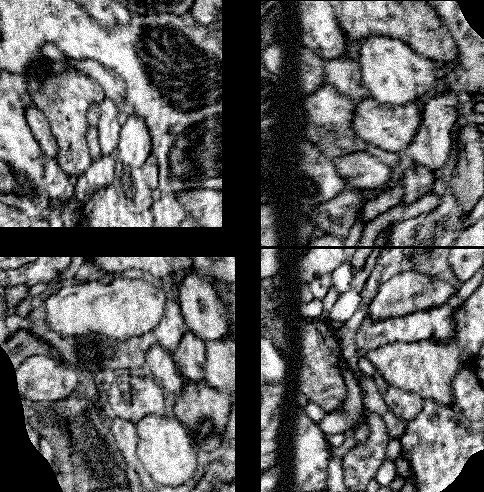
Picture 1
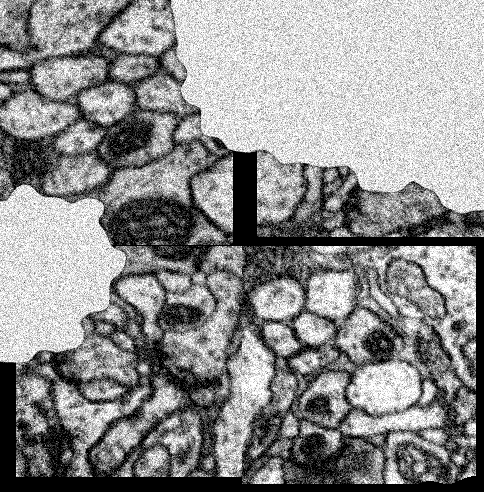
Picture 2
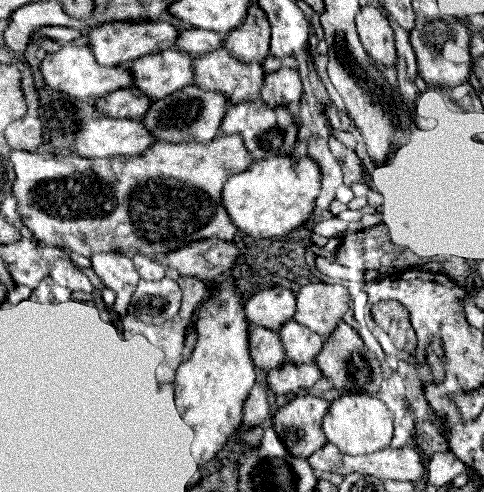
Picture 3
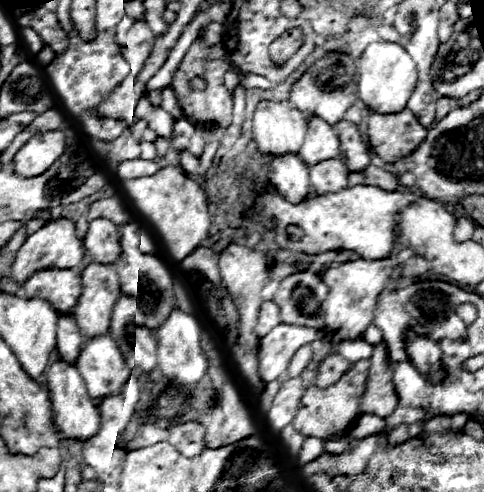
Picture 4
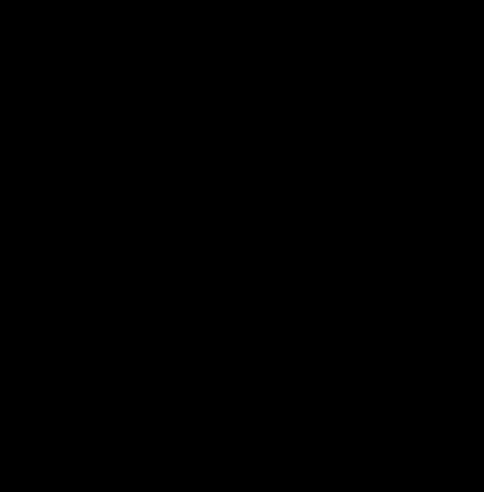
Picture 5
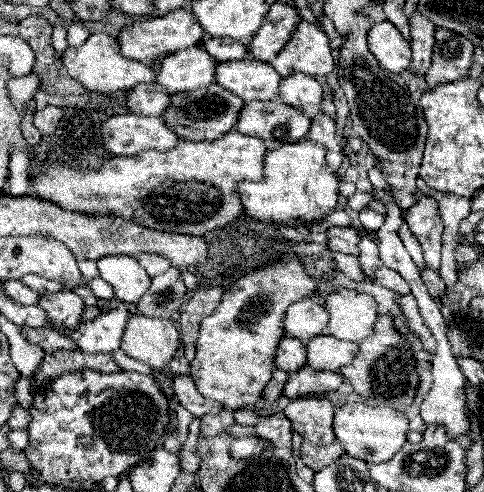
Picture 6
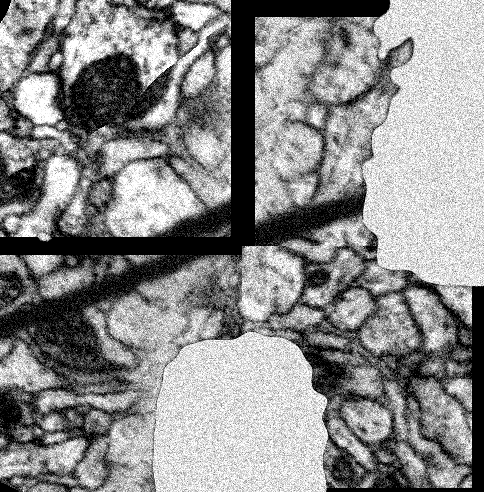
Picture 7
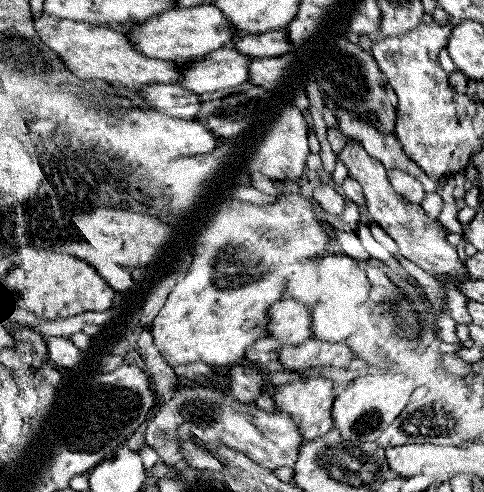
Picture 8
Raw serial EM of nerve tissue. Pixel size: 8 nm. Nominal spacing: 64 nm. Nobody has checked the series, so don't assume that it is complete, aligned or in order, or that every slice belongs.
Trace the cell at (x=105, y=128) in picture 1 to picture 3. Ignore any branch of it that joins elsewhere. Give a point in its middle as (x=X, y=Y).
(x=64, y=271)

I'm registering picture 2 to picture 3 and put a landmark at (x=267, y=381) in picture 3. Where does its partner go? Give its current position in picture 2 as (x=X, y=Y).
(x=293, y=365)

